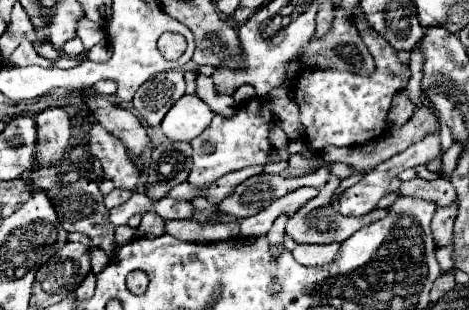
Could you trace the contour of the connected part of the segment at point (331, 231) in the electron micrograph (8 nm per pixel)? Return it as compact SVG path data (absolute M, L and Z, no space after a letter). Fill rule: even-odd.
M331 174L329 182L319 190L319 196L309 200L303 208L299 208L289 220L287 220L287 234L299 242L299 244L327 244L327 242L343 242L353 232L355 226L345 226L339 230L339 224L319 222L319 208L327 206L333 194L333 188L337 188L341 182L339 176ZM335 226L335 228L329 228Z

